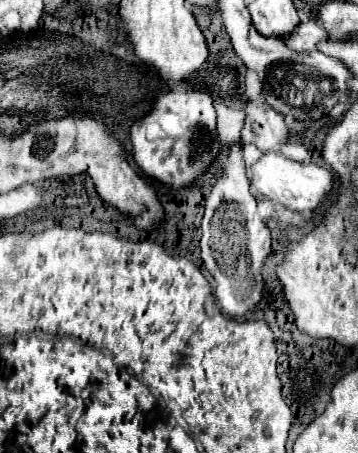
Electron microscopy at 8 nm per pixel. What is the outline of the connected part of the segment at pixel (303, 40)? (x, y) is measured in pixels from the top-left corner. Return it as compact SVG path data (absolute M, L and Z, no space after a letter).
M301 21L297 31L289 39L281 39L293 51L313 51L315 45L325 37L325 29L317 21Z

